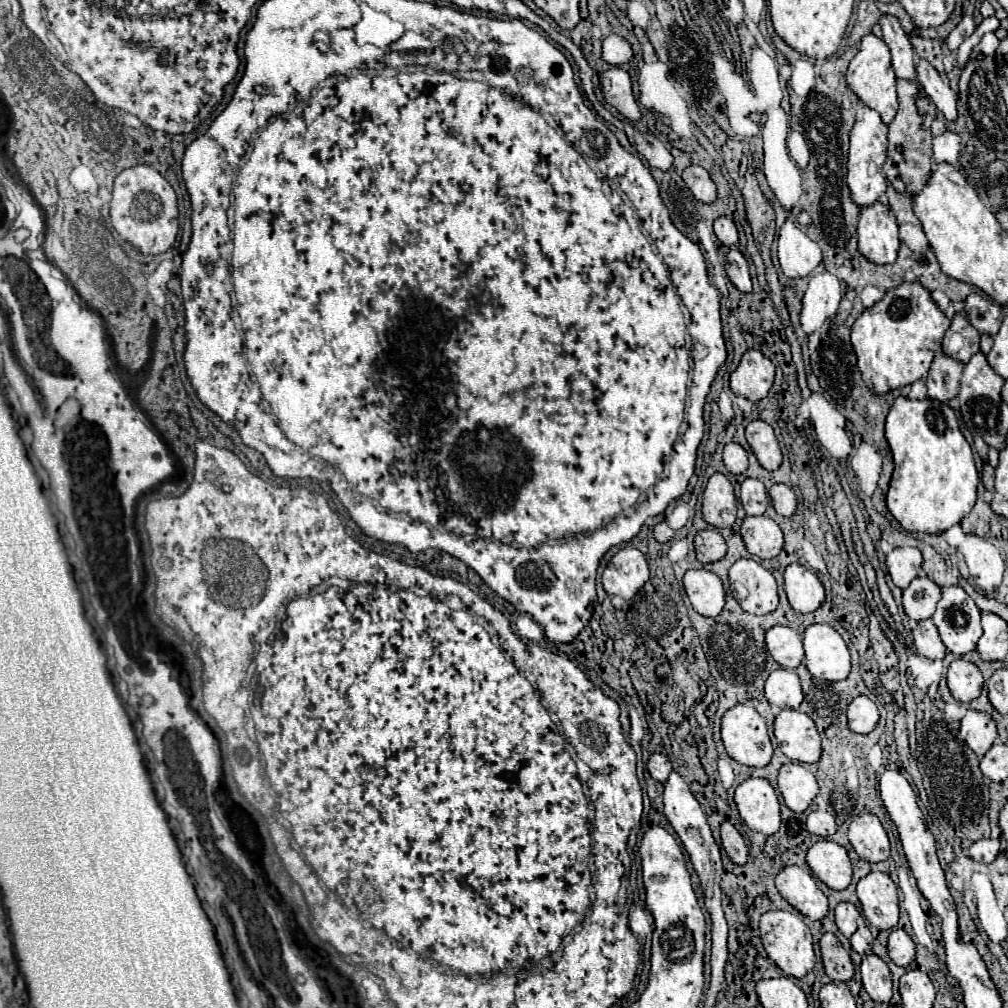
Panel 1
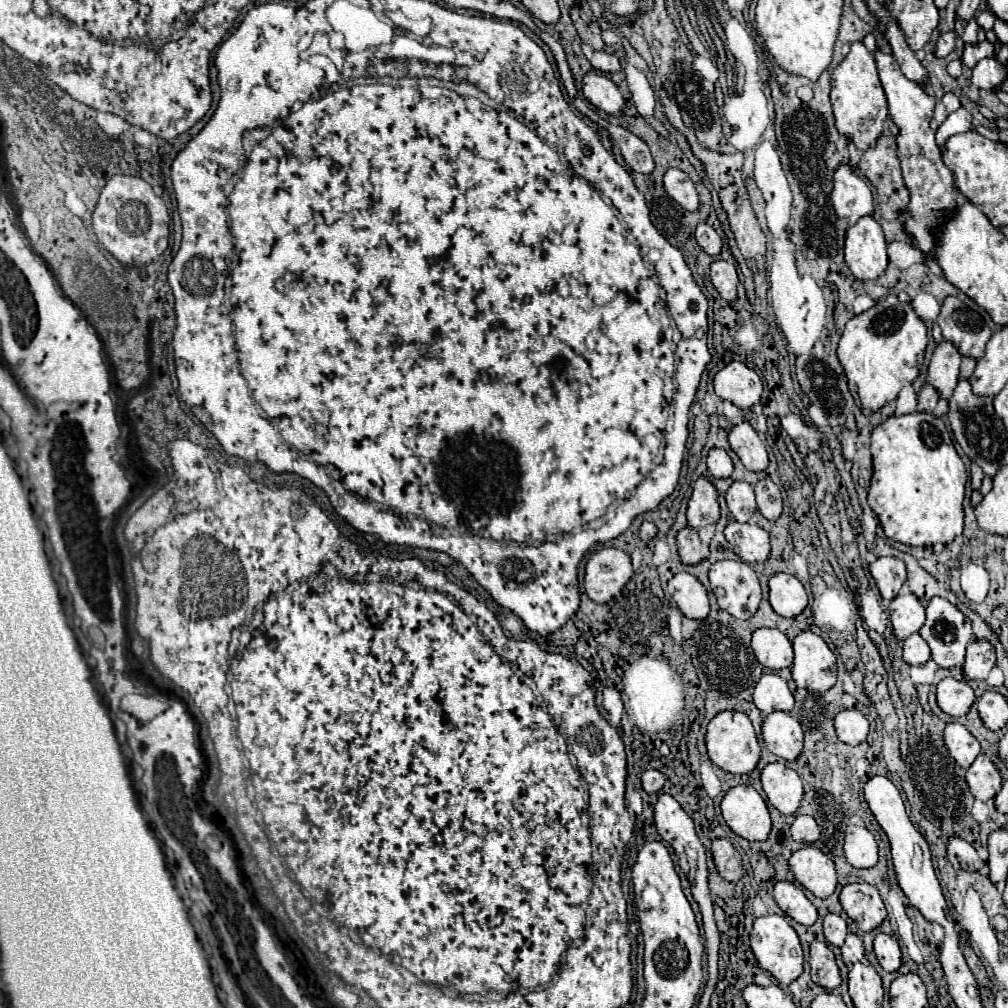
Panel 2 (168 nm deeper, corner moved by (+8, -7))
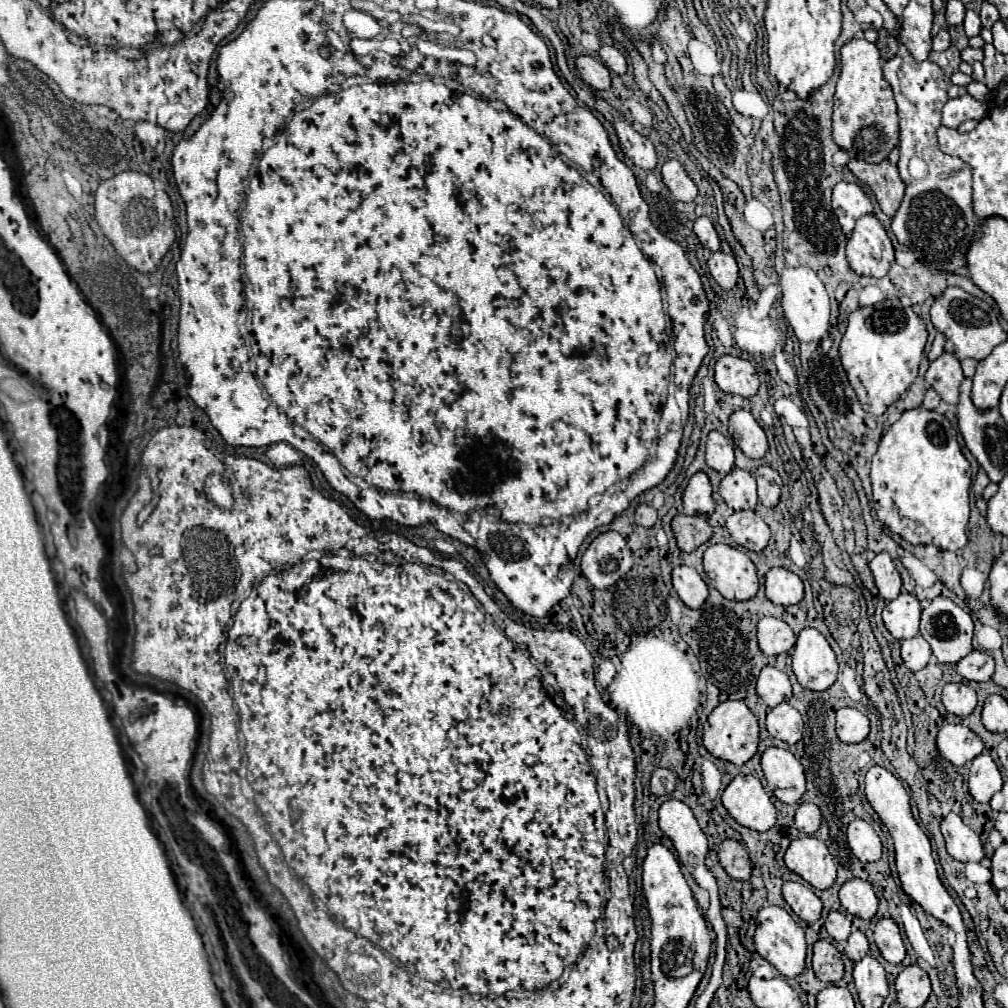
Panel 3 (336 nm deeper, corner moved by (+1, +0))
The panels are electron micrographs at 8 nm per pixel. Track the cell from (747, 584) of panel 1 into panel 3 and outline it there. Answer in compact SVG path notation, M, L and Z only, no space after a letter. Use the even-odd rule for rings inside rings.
M716 543L704 551L702 563L712 587L718 589L726 599L746 601L756 595L758 575L746 551Z

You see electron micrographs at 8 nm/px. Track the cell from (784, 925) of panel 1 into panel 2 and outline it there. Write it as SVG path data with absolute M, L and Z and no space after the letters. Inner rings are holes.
M769 914L763 918L757 918L751 930L751 950L759 962L759 966L767 972L771 972L779 984L789 986L793 980L799 978L803 972L803 950L797 932L791 928L785 916L779 914Z

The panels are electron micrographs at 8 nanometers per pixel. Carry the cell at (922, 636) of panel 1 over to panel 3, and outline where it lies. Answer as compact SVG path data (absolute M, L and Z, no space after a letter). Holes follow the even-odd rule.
M916 635L912 639L902 641L900 655L902 655L904 665L910 671L920 671L920 669L924 669L928 665L932 651L930 651L930 645L926 643L926 639L922 635Z

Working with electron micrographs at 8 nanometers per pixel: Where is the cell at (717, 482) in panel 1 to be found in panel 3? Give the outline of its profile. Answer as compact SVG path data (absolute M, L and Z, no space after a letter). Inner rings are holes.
M694 473L682 493L684 513L688 515L706 515L710 517L716 509L712 499L712 485L706 473Z

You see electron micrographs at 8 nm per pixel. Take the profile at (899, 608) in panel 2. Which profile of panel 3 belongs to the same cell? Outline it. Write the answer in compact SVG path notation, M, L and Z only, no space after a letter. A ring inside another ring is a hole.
M902 591L894 601L886 603L882 611L882 621L894 639L910 639L918 635L920 613L920 601L912 593Z

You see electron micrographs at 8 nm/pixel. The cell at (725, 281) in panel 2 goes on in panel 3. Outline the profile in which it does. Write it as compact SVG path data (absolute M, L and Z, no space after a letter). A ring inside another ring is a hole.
M722 251L712 253L708 259L708 271L722 289L732 289L738 281L738 263L734 255L726 255Z

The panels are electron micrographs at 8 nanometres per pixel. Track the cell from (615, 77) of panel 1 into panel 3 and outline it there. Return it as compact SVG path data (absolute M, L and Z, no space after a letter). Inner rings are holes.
M590 55L576 57L576 69L582 81L594 89L610 89L610 71L604 63Z

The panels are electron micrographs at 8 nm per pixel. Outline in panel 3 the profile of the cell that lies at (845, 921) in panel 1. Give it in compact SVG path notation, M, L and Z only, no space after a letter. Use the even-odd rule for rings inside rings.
M830 911L828 917L826 917L826 923L824 923L828 935L834 939L834 941L846 941L848 935L850 935L850 927L852 927L852 921L848 915L840 913L840 911Z

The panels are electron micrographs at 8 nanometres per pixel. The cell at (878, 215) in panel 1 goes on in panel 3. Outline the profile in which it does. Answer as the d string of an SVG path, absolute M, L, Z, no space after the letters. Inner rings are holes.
M864 215L856 221L846 245L846 259L856 275L884 277L888 273L894 261L894 247L876 215Z

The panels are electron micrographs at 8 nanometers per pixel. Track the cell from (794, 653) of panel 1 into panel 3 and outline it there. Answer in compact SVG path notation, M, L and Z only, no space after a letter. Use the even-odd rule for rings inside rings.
M762 617L758 623L758 645L764 655L788 653L796 643L792 629L776 617Z

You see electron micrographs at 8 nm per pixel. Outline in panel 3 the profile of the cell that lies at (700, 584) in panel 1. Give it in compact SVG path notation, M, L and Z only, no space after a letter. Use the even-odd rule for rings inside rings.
M686 565L676 567L672 571L672 585L674 585L678 597L682 599L682 603L690 609L698 609L708 597L706 583L698 575L698 571L692 567L686 567Z

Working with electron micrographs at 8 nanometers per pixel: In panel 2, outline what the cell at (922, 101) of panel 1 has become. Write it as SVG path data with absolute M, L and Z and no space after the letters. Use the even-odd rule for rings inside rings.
M875 50L875 60L877 60L879 78L881 78L885 94L887 94L891 120L899 126L899 136L897 136L899 158L901 158L905 184L911 192L911 202L907 208L913 212L913 216L909 220L905 220L905 232L909 232L917 240L919 248L929 258L933 258L933 244L935 244L933 232L939 228L939 224L951 214L951 210L957 204L955 194L953 194L953 190L955 190L953 174L945 168L941 152L935 144L935 134L929 128L935 100L929 94L925 94L925 90L921 86L917 86L915 82L907 80L901 74L901 68L891 54Z

